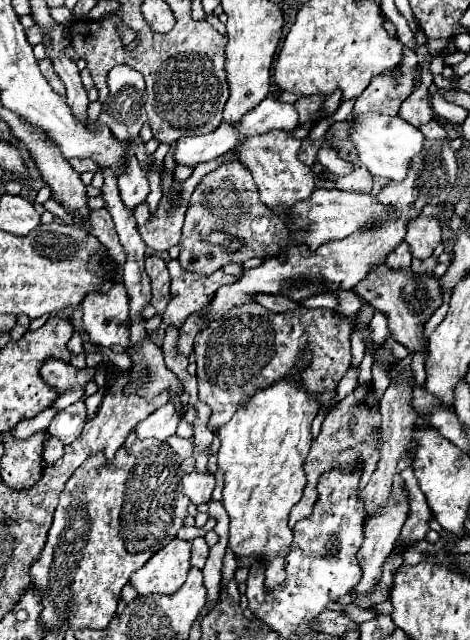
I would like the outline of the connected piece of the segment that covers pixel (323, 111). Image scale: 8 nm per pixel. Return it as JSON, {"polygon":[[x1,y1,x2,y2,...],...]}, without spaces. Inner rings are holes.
{"polygon":[[334,91,330,95,302,97,296,103,296,107,302,107,300,123,298,123,298,129,292,131,292,135,296,139,306,139,318,121,332,117,336,113,336,109,340,107,340,101,342,101,342,91]]}

